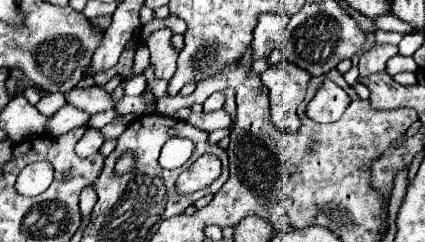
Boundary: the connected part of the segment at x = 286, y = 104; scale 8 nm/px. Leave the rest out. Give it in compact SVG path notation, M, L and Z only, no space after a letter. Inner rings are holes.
M286 59L262 73L262 83L270 93L270 121L284 133L296 133L300 127L296 109L304 101L310 77L310 73Z

